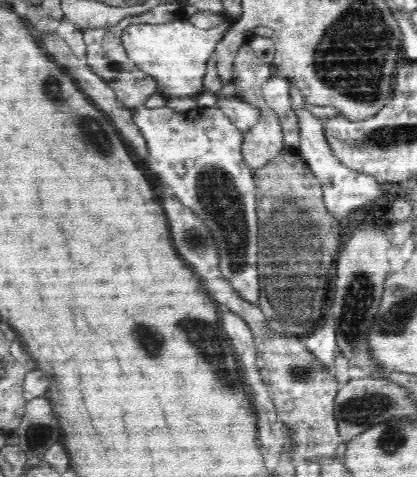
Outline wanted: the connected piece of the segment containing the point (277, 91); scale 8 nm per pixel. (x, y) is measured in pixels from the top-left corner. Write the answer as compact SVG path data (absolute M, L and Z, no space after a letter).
M275 74L263 84L262 92L265 101L272 107L282 125L285 148L300 154L300 127L291 105L289 86L288 79Z

